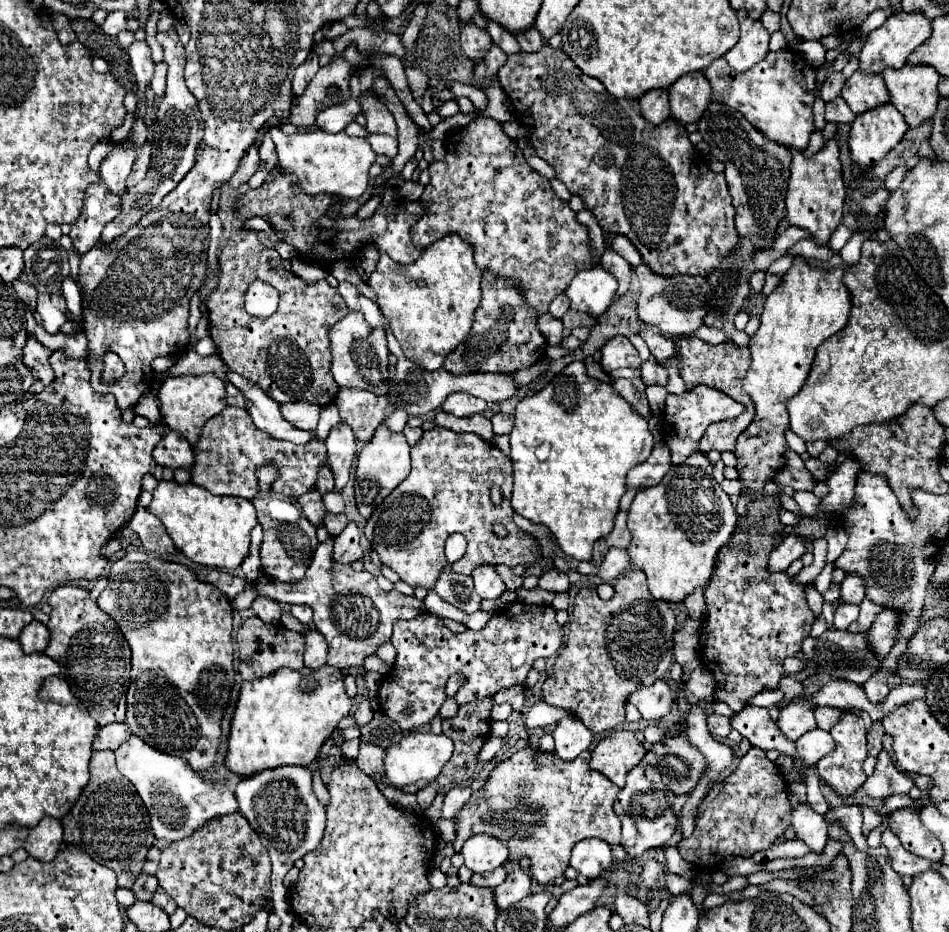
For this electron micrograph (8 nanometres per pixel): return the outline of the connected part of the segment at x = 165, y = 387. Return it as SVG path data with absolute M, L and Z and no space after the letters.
M203 374L203 376L177 376L167 378L161 384L161 390L157 394L159 400L159 412L169 430L175 430L183 434L191 446L199 442L201 430L205 422L213 416L217 416L225 406L225 382L217 378L215 374Z

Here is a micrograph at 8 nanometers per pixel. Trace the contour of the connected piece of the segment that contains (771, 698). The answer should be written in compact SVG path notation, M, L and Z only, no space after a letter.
M769 690L766 692L761 692L753 698L750 698L749 704L767 708L771 712L770 716L772 720L776 722L779 716L777 705L783 698L784 694L781 690Z

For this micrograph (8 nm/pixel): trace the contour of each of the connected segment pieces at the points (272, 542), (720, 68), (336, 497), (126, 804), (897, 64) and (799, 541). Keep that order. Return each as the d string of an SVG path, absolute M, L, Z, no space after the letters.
M259 488L259 496L257 500L253 500L253 506L257 510L257 520L263 526L263 542L259 548L261 568L273 580L281 582L301 580L319 544L313 524L309 524L309 520L303 516L297 504L299 504L297 500L289 500L289 496L277 496L269 492L269 488Z
M791 50L769 52L757 68L749 72L733 72L727 60L715 60L707 70L705 78L711 84L711 102L725 104L729 108L739 110L759 132L765 134L775 144L785 148L805 150L809 144L809 136L813 132L813 112L811 106L815 102L813 88L815 88L815 68L807 64L807 78L805 78L805 64L799 56Z
M331 492L329 494L322 495L322 499L328 512L334 515L344 513L345 504L341 494Z
M109 750L93 752L91 758L91 780L81 792L77 804L61 820L63 842L75 844L85 850L93 860L111 868L117 874L119 888L131 888L135 878L141 874L141 864L145 862L149 846L139 840L153 838L149 832L149 816L141 798L137 796L133 784L119 774L115 766L115 756Z
M895 12L891 14L885 24L877 30L873 30L871 34L867 34L865 44L859 52L859 70L863 74L881 74L885 68L903 68L907 56L919 46L923 44L923 40L929 38L931 32L931 22L915 16L915 14L905 14L905 12Z
M791 532L783 538L781 546L777 546L777 550L773 550L773 556L769 556L769 570L771 572L787 570L791 566L791 562L801 558L805 552L807 552L807 538L797 532Z

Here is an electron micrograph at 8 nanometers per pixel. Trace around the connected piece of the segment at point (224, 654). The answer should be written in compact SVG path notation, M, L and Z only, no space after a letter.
M145 556L145 562L139 562L139 558L127 562L127 560L117 560L113 562L111 566L111 572L109 572L109 584L107 588L101 592L99 596L99 608L105 610L109 616L113 616L115 624L121 628L125 640L129 642L131 646L131 686L127 690L127 726L131 728L131 732L135 736L139 736L143 742L147 742L151 748L157 748L165 754L171 754L171 756L179 756L183 760L189 762L189 766L195 770L195 772L205 772L205 770L211 770L213 768L213 762L215 762L215 754L217 754L217 746L219 746L219 736L221 736L221 716L223 716L223 710L227 706L227 700L229 700L229 692L233 688L233 682L235 682L235 670L233 670L233 640L231 640L231 630L233 630L233 608L227 600L227 596L217 588L217 586L211 586L211 584L203 584L197 580L197 576L185 568L183 564L175 564L175 562L167 562L167 560L161 560L161 558L155 558L155 556Z

